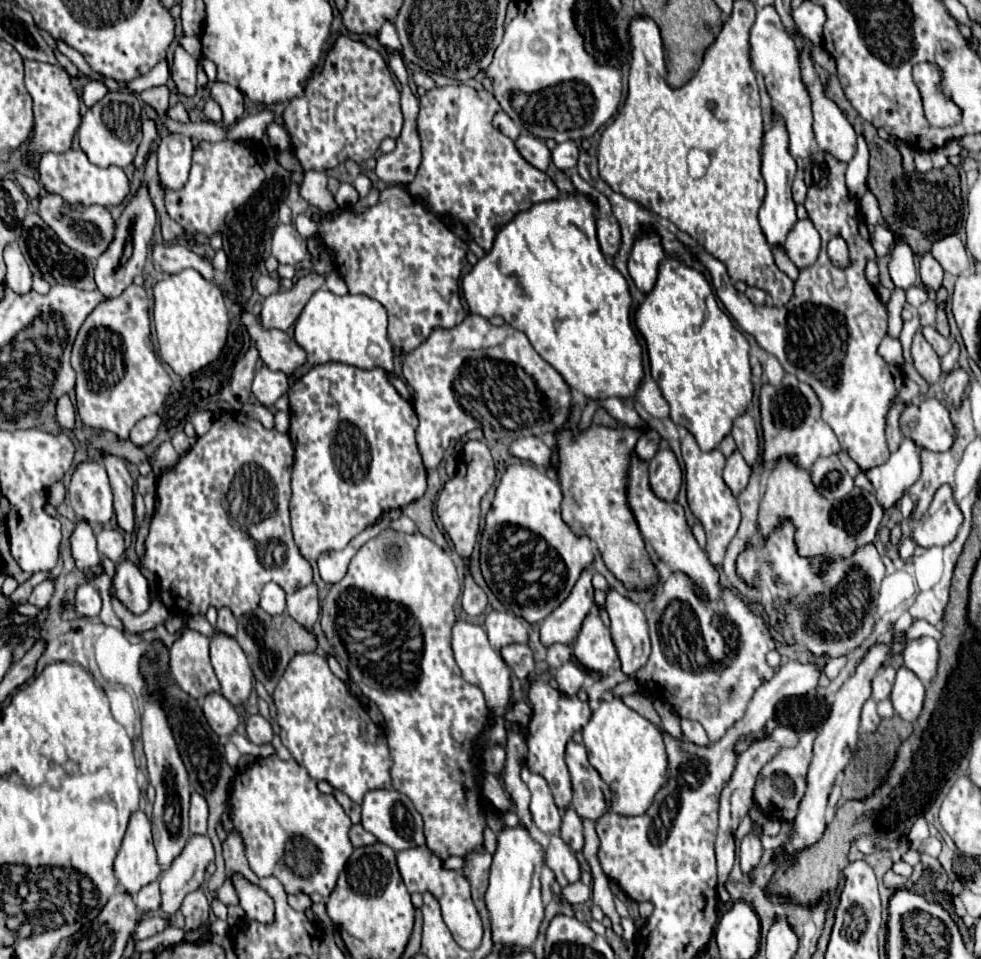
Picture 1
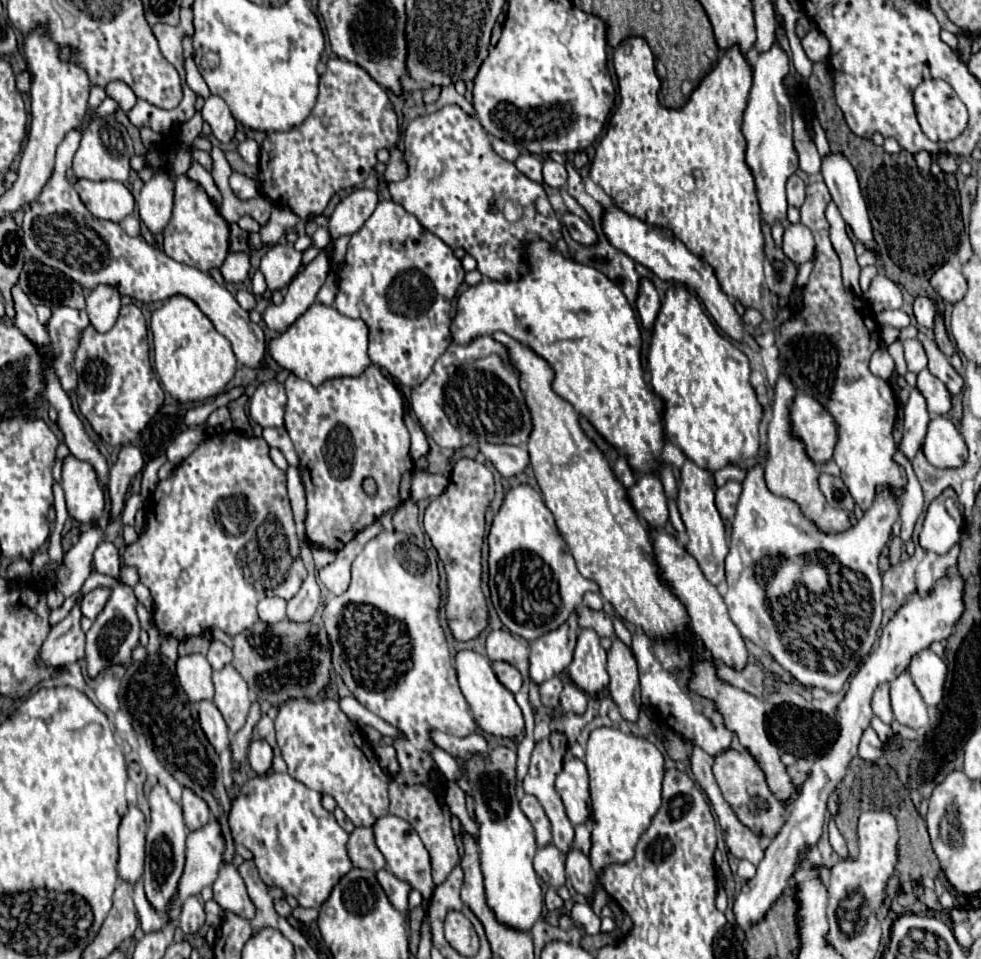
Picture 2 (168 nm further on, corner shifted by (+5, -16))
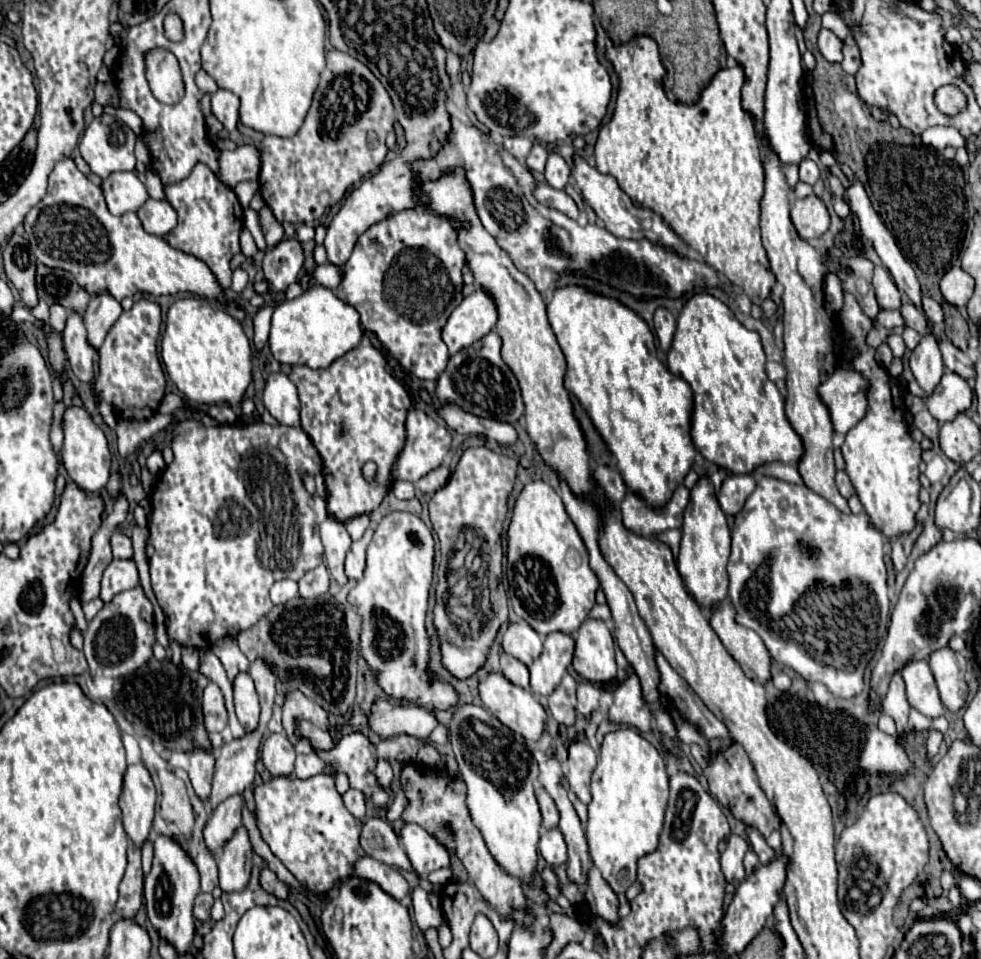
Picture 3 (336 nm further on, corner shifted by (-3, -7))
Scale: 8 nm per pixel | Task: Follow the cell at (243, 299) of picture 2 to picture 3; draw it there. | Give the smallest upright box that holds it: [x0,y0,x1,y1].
[232,269,248,293]

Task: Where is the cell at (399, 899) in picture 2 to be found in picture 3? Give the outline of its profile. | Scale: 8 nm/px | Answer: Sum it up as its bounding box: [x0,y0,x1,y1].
[354,857,410,901]

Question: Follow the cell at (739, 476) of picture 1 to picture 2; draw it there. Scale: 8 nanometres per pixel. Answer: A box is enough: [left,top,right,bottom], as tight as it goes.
[716,482,742,522]

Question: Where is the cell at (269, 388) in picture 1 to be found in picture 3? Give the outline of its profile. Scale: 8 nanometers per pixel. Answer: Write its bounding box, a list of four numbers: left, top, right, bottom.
[262,371,300,427]

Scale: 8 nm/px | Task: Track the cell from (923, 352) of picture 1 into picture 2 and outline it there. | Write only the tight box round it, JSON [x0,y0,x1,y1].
[918,374,952,416]

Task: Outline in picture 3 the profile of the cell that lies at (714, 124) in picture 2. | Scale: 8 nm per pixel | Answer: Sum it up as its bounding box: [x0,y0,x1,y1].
[594,35,774,305]

